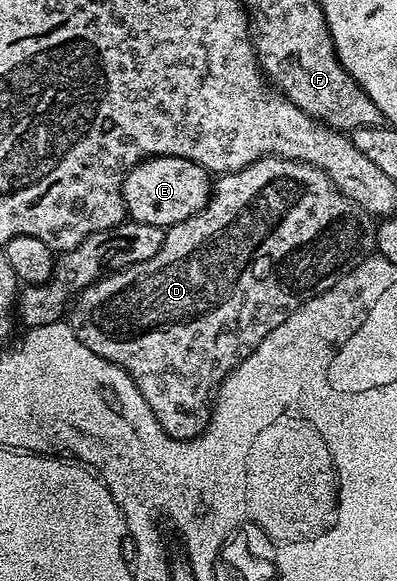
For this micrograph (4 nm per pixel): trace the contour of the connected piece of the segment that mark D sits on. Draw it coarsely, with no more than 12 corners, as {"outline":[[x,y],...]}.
{"outline":[[323,170],[218,175],[67,323],[190,440],[218,386],[377,252]]}

